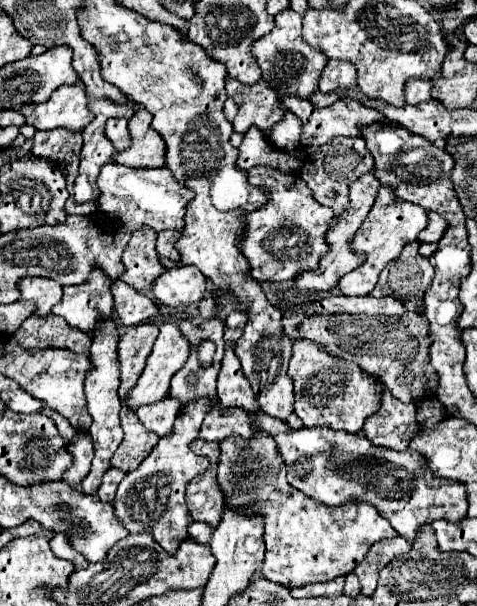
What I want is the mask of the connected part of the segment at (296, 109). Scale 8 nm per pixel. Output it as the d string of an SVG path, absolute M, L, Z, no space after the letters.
M284 97L282 99L282 107L284 109L290 109L304 125L302 125L302 135L300 135L300 143L302 143L302 149L312 155L320 145L328 143L328 139L332 137L338 137L338 135L346 135L346 137L360 137L362 135L362 127L364 125L370 125L370 123L388 123L388 125L394 125L396 123L390 123L380 111L376 109L370 109L366 105L362 105L358 99L338 99L338 103L332 103L324 109L312 105L308 99L300 99L300 97Z

